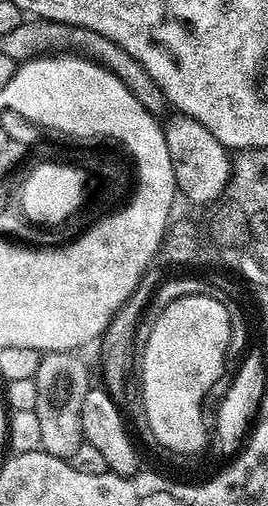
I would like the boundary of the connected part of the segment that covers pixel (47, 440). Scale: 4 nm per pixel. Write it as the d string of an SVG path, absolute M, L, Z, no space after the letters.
M49 351L41 358L35 377L38 385L38 401L36 402L35 413L38 417L38 425L42 428L42 449L47 455L71 460L72 455L78 453L78 449L85 443L82 433L82 404L85 403L86 393L90 389L88 371L90 371L89 364L70 351Z

